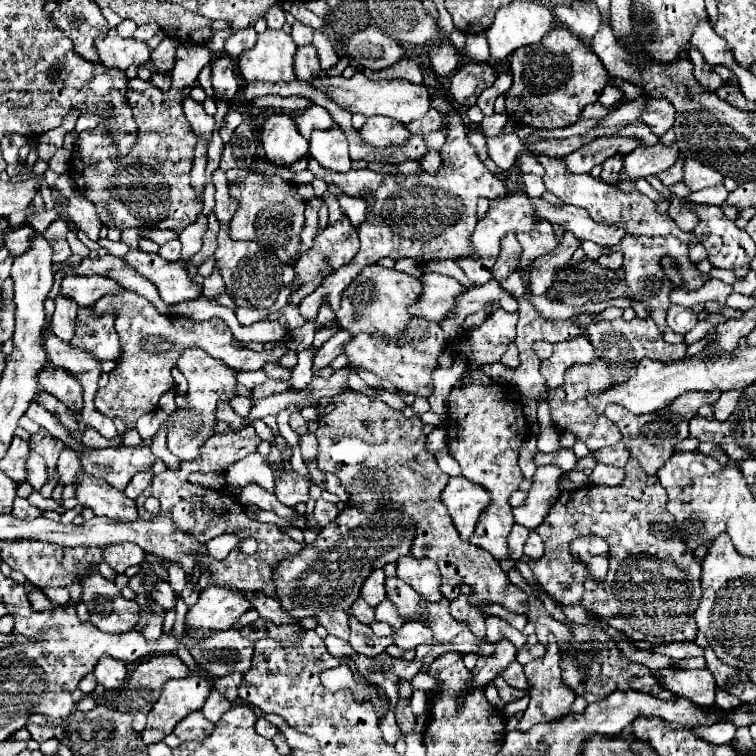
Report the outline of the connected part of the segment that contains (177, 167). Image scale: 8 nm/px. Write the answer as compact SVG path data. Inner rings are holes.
M180 45L176 51L176 67L170 73L172 83L175 83L173 90L170 91L160 91L150 81L142 81L138 77L128 81L126 101L132 107L132 115L138 125L138 139L126 155L118 153L104 127L96 127L92 131L83 131L79 134L71 161L74 172L71 176L77 187L116 187L112 189L110 199L96 203L100 211L110 209L110 217L104 217L104 223L108 227L114 226L123 232L129 228L139 227L142 223L152 229L172 229L180 233L184 231L184 227L198 219L200 199L190 185L196 135L182 111L182 93L179 92L198 79L202 67L210 61L210 57L212 51L206 45Z

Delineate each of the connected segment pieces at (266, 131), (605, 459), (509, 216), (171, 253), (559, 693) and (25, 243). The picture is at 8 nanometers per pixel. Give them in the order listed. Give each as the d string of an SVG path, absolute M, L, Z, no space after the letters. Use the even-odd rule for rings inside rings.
M274 113L262 127L262 147L272 165L286 167L304 157L308 151L308 141L298 133L294 117Z
M616 443L608 449L602 449L600 453L594 453L598 457L600 463L608 463L608 465L616 465L616 467L624 467L626 461L630 459L630 449L624 447L624 443Z
M516 191L506 195L504 199L490 201L486 217L478 221L470 239L476 249L474 259L498 257L502 235L506 235L508 231L528 233L538 221L540 219L536 215L534 203L524 191Z
M174 239L174 241L168 241L166 245L162 245L158 253L160 253L164 259L168 259L168 261L180 261L180 249L182 249L180 241Z
M550 635L550 643L546 645L546 655L542 659L534 659L532 663L524 665L524 675L530 685L530 705L524 711L524 717L518 721L518 731L526 733L530 731L532 725L536 723L548 723L548 721L558 721L566 715L572 713L572 703L576 699L576 693L562 681L562 669L560 669L560 651Z
M22 225L14 231L8 231L6 233L6 239L4 239L4 247L12 253L12 255L20 255L24 251L28 251L28 247L32 245L32 235L36 231L30 227L30 225Z

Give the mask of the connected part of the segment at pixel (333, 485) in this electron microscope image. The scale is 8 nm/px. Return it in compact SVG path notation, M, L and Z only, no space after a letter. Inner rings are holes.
M326 473L326 491L338 495L344 505L350 501L350 493L348 493L346 487L340 483L340 479L338 479L336 475L332 475L332 473Z

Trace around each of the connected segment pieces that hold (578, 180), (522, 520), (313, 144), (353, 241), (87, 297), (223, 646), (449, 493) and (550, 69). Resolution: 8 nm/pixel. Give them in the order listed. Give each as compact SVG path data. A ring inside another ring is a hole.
M538 155L538 163L546 169L544 173L544 185L550 193L554 193L556 197L560 197L564 203L574 205L574 207L582 207L588 211L588 215L596 221L596 223L604 223L604 225L624 225L624 229L628 229L630 235L646 235L646 237L658 237L658 235L674 235L684 239L682 231L678 229L678 225L674 223L674 219L670 219L664 213L658 213L654 207L654 201L650 201L648 197L644 197L642 193L638 193L638 189L632 185L632 181L622 179L620 185L608 185L600 179L594 179L588 173L576 175L576 173L566 173L566 163L564 157L548 157L548 155Z
M544 465L536 469L532 477L532 487L526 493L526 501L520 507L512 507L512 515L518 525L536 529L544 521L548 509L560 495L558 481L562 475L564 469L560 469L558 465Z
M338 125L324 131L316 129L310 137L310 153L326 169L332 169L338 173L350 171L348 141L344 131Z
M343 215L340 221L328 223L328 227L320 229L318 235L314 237L314 241L320 241L320 246L317 246L318 249L314 247L313 241L310 251L306 251L300 257L300 265L296 265L294 271L302 283L312 281L318 275L318 269L322 269L322 267L329 266L336 270L347 265L358 253L357 229L349 231L350 221L343 219L344 217L348 218ZM344 253L348 253L347 259Z
M66 275L60 283L60 295L72 299L80 307L94 305L106 293L122 293L122 291L124 289L116 281L100 275L92 275L92 277Z
M228 629L212 633L208 639L204 637L204 641L192 643L190 653L198 665L208 669L216 677L224 677L232 671L250 671L254 643L244 639L236 629Z
M460 475L450 479L440 499L448 507L458 535L462 537L462 541L468 541L480 513L490 501L488 491L480 489L480 485L472 485L466 477Z
M554 27L538 45L516 49L510 57L512 87L506 93L506 113L522 125L556 129L574 125L584 107L596 103L608 83L608 71L592 47L566 27Z

